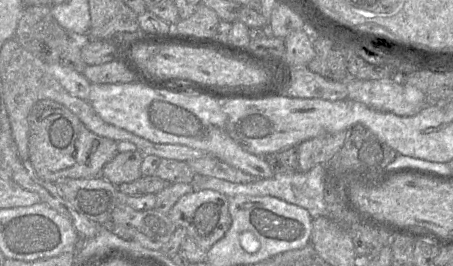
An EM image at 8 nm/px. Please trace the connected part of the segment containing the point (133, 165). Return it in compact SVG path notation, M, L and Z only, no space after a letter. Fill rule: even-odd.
M140 151L118 152L101 171L101 176L115 186L140 178L144 155Z

